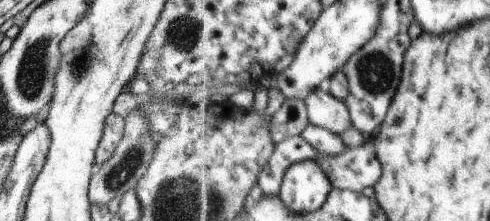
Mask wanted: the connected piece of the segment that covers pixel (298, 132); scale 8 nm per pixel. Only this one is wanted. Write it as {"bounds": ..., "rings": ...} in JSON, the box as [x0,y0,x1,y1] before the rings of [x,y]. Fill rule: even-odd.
{"bounds":[272,99,311,143],"rings":[[[286,99],[282,108],[273,117],[272,135],[275,142],[282,143],[288,138],[292,139],[303,135],[303,133],[311,126],[309,109],[304,99]]]}

